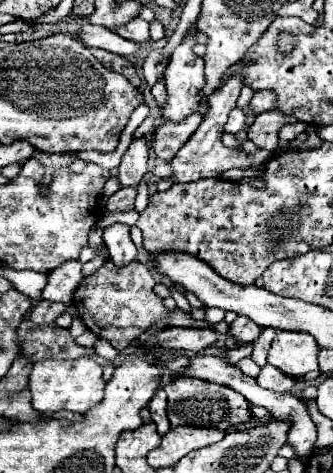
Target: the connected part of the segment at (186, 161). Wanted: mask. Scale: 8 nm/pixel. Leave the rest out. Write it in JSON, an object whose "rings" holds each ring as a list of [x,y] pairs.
{"rings":[[[235,72],[227,78],[227,82],[215,92],[209,96],[209,112],[205,114],[201,126],[197,128],[197,132],[187,140],[187,144],[175,154],[175,158],[169,162],[171,168],[173,168],[173,174],[169,176],[169,180],[173,184],[185,184],[185,182],[195,182],[199,178],[219,178],[221,172],[229,170],[229,168],[241,168],[241,170],[247,170],[251,168],[253,164],[263,164],[267,162],[269,158],[269,152],[267,150],[259,150],[257,154],[241,154],[237,150],[229,150],[223,146],[221,142],[221,136],[223,136],[223,128],[225,128],[225,122],[227,122],[227,116],[229,112],[235,108],[235,102],[239,98],[239,92],[243,88],[243,76],[241,72]]]}

